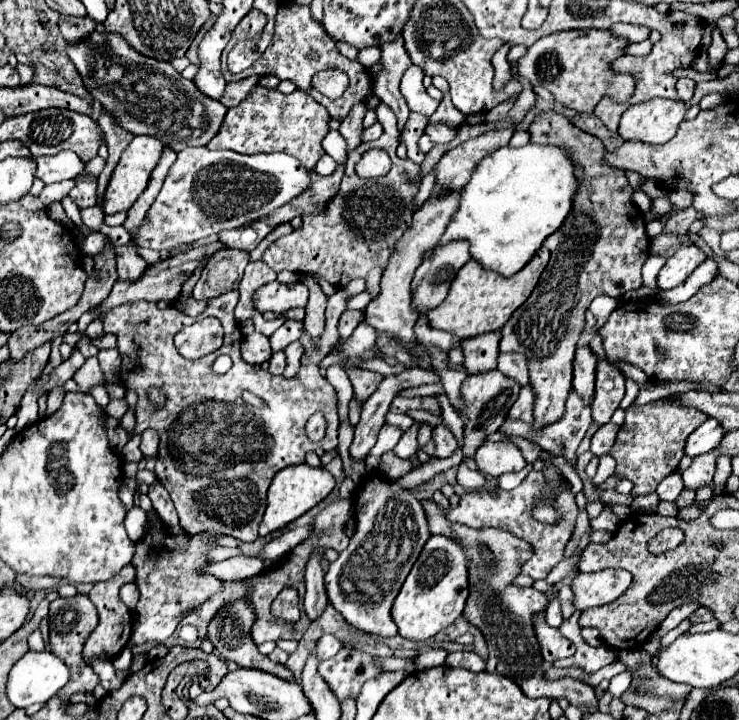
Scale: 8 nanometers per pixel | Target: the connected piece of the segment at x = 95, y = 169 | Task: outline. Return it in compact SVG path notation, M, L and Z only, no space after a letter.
M97 155L86 163L83 172L77 176L77 183L69 195L77 203L79 209L85 209L85 207L91 207L97 203L95 182L97 183L97 178L104 166L105 160Z

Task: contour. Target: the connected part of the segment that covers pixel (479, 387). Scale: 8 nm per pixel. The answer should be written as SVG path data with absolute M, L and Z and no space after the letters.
M493 369L489 373L483 375L469 375L463 385L461 385L461 397L463 397L463 407L455 409L459 415L465 415L467 421L463 421L463 455L465 457L473 457L475 451L485 443L487 435L495 433L501 423L505 421L507 411L511 409L511 405L515 403L517 395L519 395L519 385L511 379L505 377L501 371Z

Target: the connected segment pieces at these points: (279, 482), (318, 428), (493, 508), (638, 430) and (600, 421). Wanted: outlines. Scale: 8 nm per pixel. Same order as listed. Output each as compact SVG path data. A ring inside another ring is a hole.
M303 463L303 465L281 469L273 477L273 483L269 487L267 507L265 507L263 521L259 525L259 535L265 537L267 533L273 533L277 529L283 529L291 521L295 521L297 517L301 517L303 513L307 513L311 507L315 507L319 501L323 501L331 493L333 487L335 487L335 479L323 467L309 467L307 463Z
M315 413L315 415L309 419L309 423L306 424L305 433L309 439L319 441L325 437L325 429L327 429L327 423L325 423L323 415Z
M531 471L523 483L513 489L513 491L503 491L499 487L489 487L483 491L473 491L461 497L457 507L451 507L447 511L445 517L449 517L449 521L453 523L461 523L461 525L469 525L473 529L485 529L485 527L497 527L497 529L505 529L525 541L529 541L533 545L535 555L525 563L523 567L523 575L529 575L531 579L545 579L549 575L549 571L563 559L563 551L567 541L571 539L571 531L575 527L575 519L577 519L577 505L575 505L575 495L571 493L571 489L563 489L557 495L557 509L561 509L561 523L559 525L543 525L539 521L535 521L531 517L531 505L535 495L543 489L543 477L537 471Z
M653 401L647 405L631 405L625 411L625 423L621 425L617 433L617 441L611 447L609 455L617 461L615 477L629 479L633 483L631 495L647 495L657 489L661 479L671 475L681 457L687 437L707 421L707 415L693 407L681 407L681 405L667 405L667 401Z
M605 359L599 361L597 373L595 373L595 395L589 405L595 425L601 427L611 421L611 415L619 407L623 393L625 393L623 373L609 361Z

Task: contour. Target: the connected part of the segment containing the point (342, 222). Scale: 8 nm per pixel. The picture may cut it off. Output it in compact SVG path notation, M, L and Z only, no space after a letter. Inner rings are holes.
M379 103L375 109L377 121L383 125L383 135L377 141L361 143L349 153L345 177L341 181L339 193L329 201L323 213L319 215L305 215L305 225L291 235L281 237L275 241L263 255L263 261L275 269L275 273L287 271L315 271L323 275L331 285L341 287L347 285L351 279L363 277L367 281L367 291L371 297L377 297L381 273L393 253L395 241L405 233L409 227L407 223L413 217L413 195L419 189L419 165L413 161L401 161L395 155L395 143L399 143L397 119L385 103ZM373 149L385 149L393 161L391 171L379 179L361 179L355 173L357 159Z

